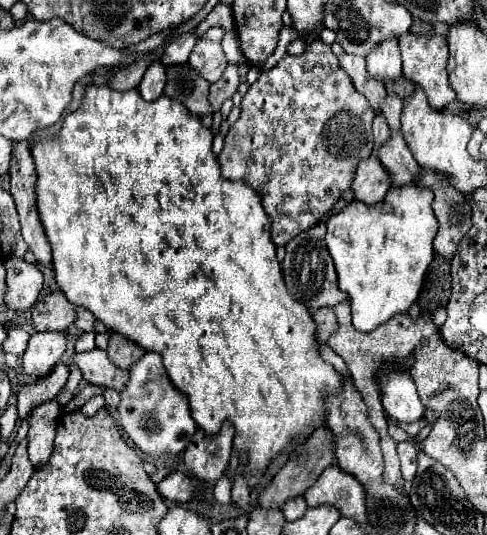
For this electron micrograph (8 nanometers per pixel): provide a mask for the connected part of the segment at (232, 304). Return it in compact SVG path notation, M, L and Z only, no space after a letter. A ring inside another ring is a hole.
M87 85L79 109L65 115L61 129L55 135L35 141L31 147L31 155L37 171L37 181L35 181L37 211L45 235L53 249L55 281L65 293L65 297L75 305L87 307L101 323L107 325L107 329L131 337L131 341L135 341L147 351L161 353L163 365L171 381L179 391L183 391L189 397L191 417L195 419L199 429L213 435L221 429L221 423L225 419L231 421L237 429L233 445L239 451L247 449L247 459L249 459L247 467L255 471L267 467L277 457L279 451L291 447L291 455L293 455L293 451L299 445L303 445L307 435L311 435L313 429L325 421L325 407L321 403L321 397L325 393L337 393L341 389L341 381L335 369L329 363L323 363L317 355L315 323L309 311L305 309L305 305L299 305L287 293L279 261L275 259L275 245L269 233L269 219L261 207L261 197L257 195L255 189L247 187L247 183L222 177L211 145L213 145L211 129L203 127L201 119L189 113L185 105L179 105L177 101L171 101L165 95L147 103L139 95L139 89L119 93L109 85L103 87Z

